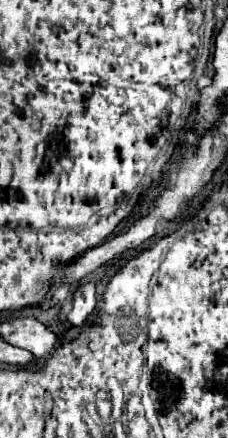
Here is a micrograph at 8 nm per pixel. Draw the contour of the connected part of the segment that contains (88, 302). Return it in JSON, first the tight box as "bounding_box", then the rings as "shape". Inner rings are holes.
{"bounding_box":[68,283,96,327],"shape":[[[84,283],[78,287],[78,291],[74,293],[74,305],[72,305],[72,311],[68,313],[68,321],[76,327],[84,327],[88,317],[96,311],[96,287],[94,283]]]}

